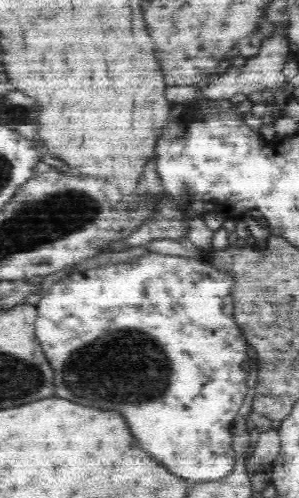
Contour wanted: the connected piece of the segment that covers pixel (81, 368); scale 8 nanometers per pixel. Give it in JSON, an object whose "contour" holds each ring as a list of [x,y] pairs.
{"contour":[[[147,253],[136,257],[132,262],[109,264],[103,267],[94,266],[93,270],[77,272],[56,282],[41,295],[37,308],[35,333],[44,354],[56,374],[56,396],[58,398],[76,398],[76,402],[96,402],[96,406],[120,406],[124,414],[128,414],[128,422],[132,422],[132,434],[144,442],[144,450],[148,454],[156,454],[160,462],[168,462],[172,466],[172,474],[180,474],[180,478],[190,482],[210,482],[226,478],[235,470],[236,453],[233,449],[230,428],[240,412],[244,396],[248,392],[247,373],[242,369],[242,362],[248,358],[248,346],[245,336],[238,330],[234,318],[232,288],[234,281],[228,274],[214,269],[208,260],[183,256]]]}

